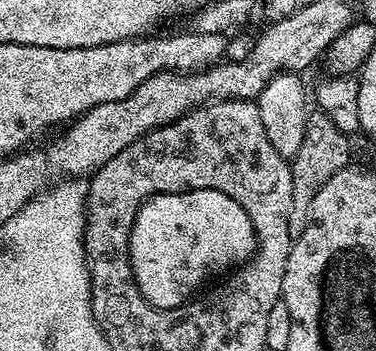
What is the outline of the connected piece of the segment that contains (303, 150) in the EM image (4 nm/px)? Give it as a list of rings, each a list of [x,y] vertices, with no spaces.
[[[318,112],[308,113],[305,120],[305,136],[301,139],[301,148],[297,148],[297,156],[290,159],[293,172],[293,208],[289,212],[289,236],[293,240],[299,238],[301,232],[305,232],[307,217],[317,192],[321,192],[321,188],[325,188],[325,183],[332,176],[337,176],[337,172],[341,172],[341,168],[345,168],[352,161],[351,146],[347,142],[350,142],[348,135],[343,134],[341,128],[337,128],[337,124],[333,124],[333,120],[329,120],[329,116]]]

